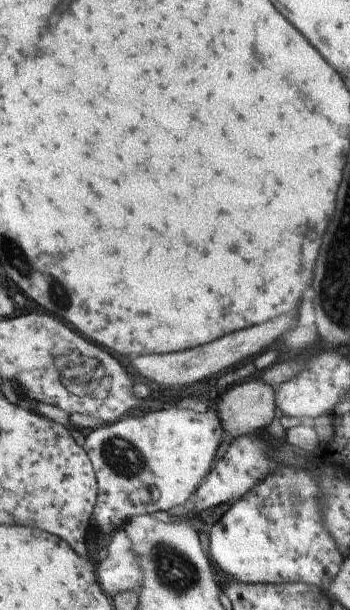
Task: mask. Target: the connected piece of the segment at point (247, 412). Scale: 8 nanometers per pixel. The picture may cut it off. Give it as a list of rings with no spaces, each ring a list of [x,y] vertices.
[[[257,378],[222,391],[217,401],[221,424],[235,438],[271,424],[275,407],[272,388]]]

